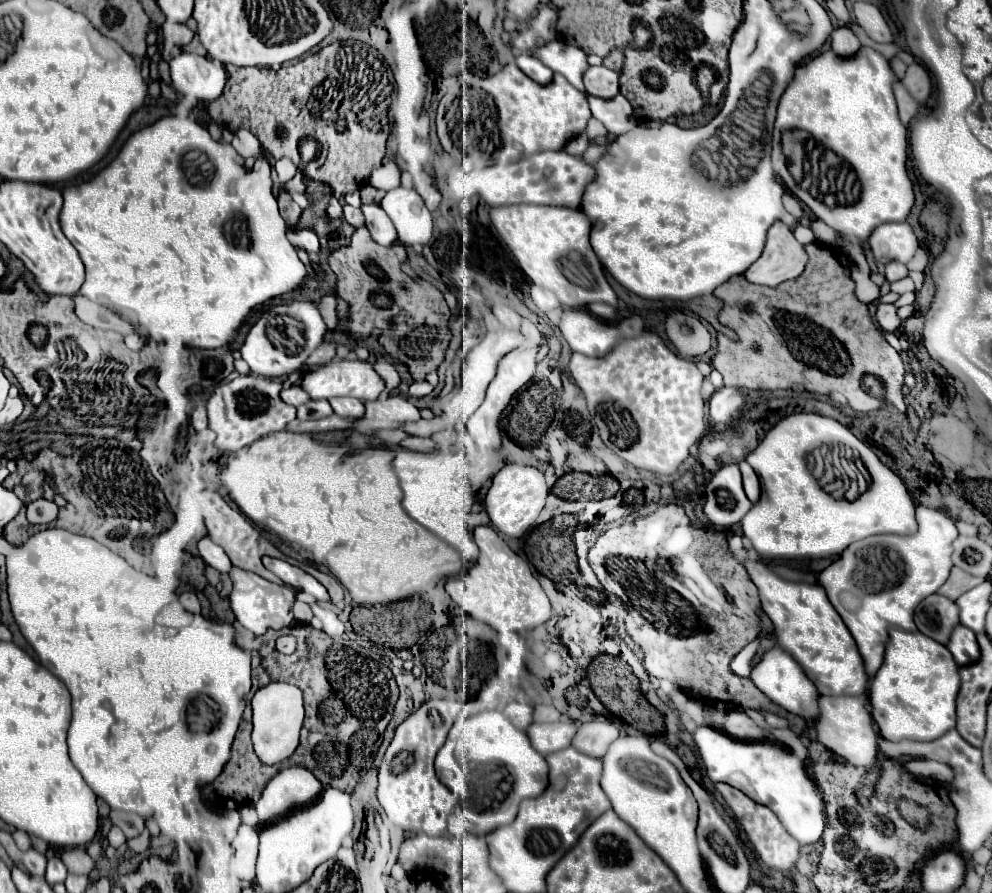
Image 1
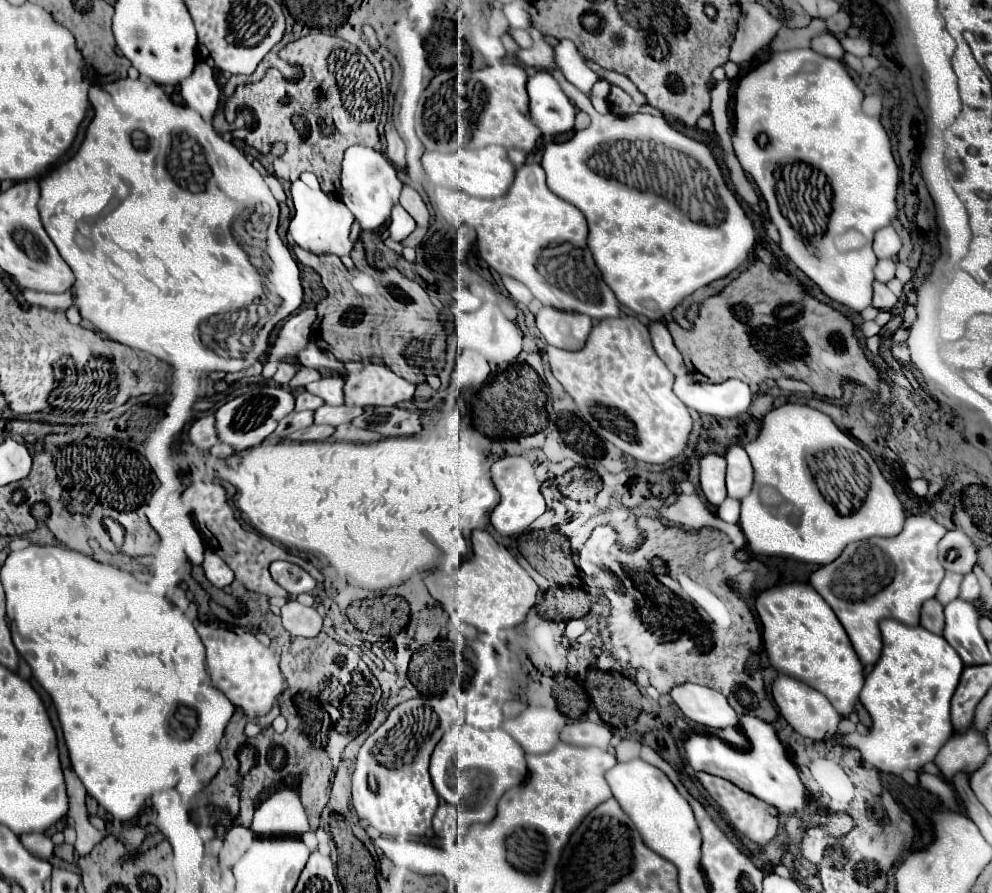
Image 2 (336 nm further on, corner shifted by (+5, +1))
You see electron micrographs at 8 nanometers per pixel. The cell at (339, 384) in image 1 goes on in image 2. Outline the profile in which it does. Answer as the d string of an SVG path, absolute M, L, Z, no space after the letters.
M331 375L331 377L323 377L315 383L305 385L305 389L317 397L321 397L325 403L329 405L341 405L343 403L343 377L341 375Z

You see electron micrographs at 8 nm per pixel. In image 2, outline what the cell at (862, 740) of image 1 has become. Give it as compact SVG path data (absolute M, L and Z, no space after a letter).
M909 515L905 529L889 539L867 539L845 547L841 557L819 567L809 583L829 603L845 627L855 653L863 665L875 665L881 653L881 619L897 619L907 625L919 625L921 605L935 597L945 569L937 559L937 543L947 533L929 515Z

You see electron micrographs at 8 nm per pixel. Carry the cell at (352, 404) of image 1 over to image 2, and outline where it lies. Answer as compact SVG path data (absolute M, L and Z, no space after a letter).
M323 405L315 411L315 423L329 423L329 425L341 425L353 421L357 415L361 415L361 407L349 407L349 405Z

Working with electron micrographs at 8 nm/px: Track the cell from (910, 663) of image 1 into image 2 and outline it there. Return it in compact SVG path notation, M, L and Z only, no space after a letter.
M885 619L879 627L883 633L881 659L865 677L865 687L859 697L873 725L867 735L838 731L835 737L837 743L859 751L861 759L875 769L901 775L907 769L919 771L925 763L933 761L941 745L953 735L949 703L965 665L941 635L933 635L921 625L909 627Z

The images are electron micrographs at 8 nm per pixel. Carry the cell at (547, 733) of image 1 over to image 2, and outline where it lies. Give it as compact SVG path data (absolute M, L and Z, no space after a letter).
M527 707L521 715L503 721L503 729L525 753L549 753L559 741L565 717L557 709Z

